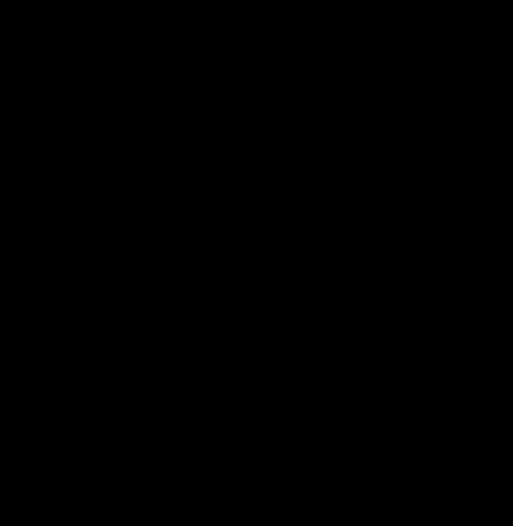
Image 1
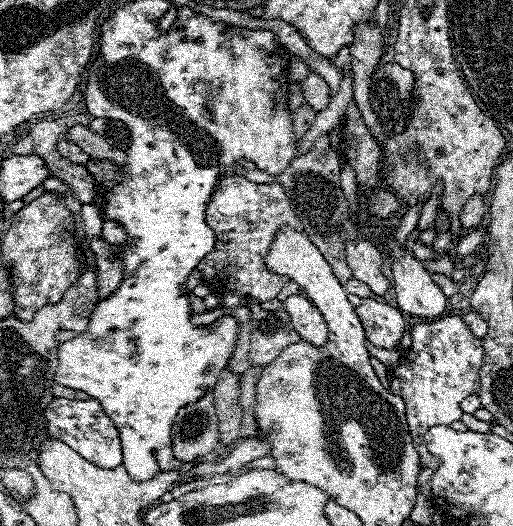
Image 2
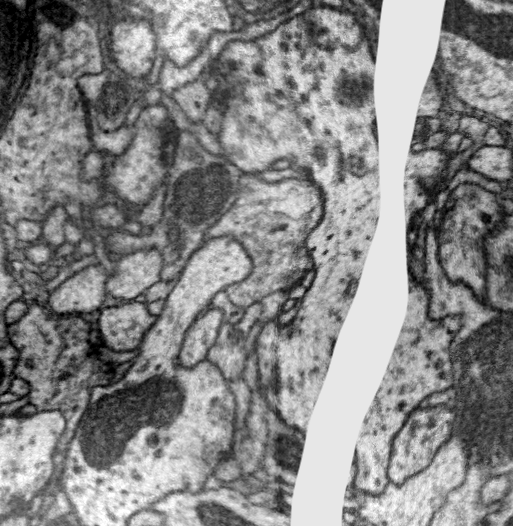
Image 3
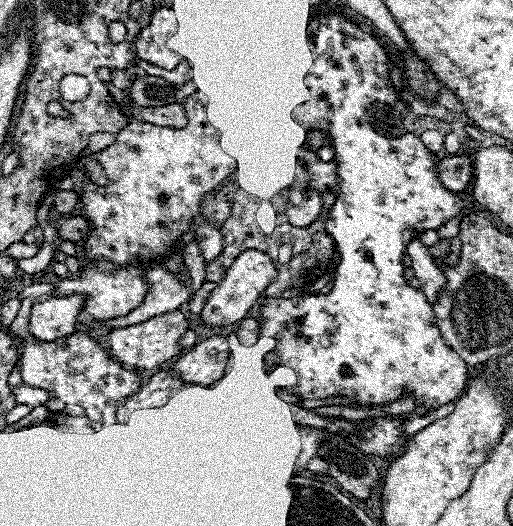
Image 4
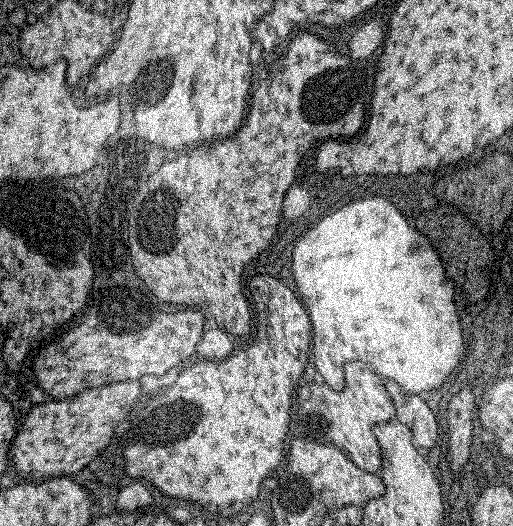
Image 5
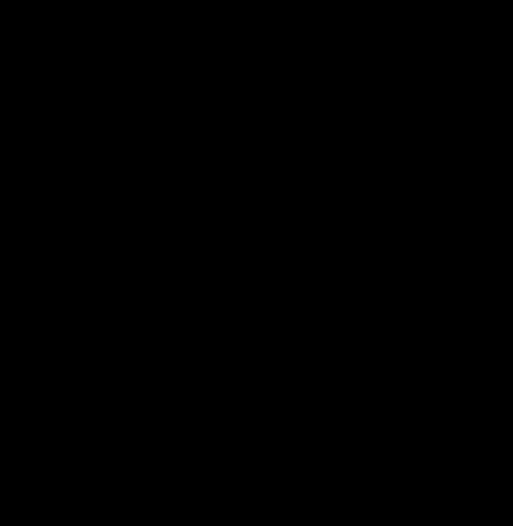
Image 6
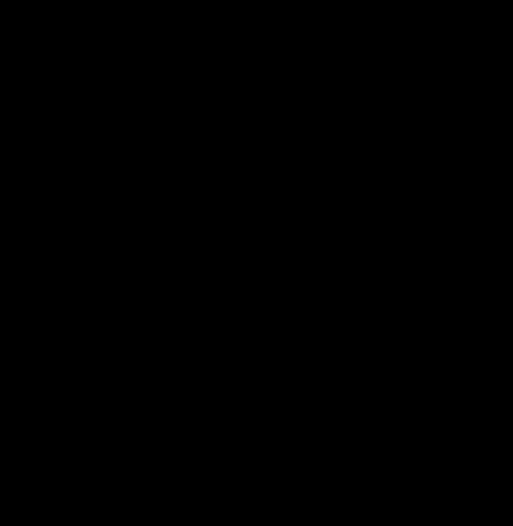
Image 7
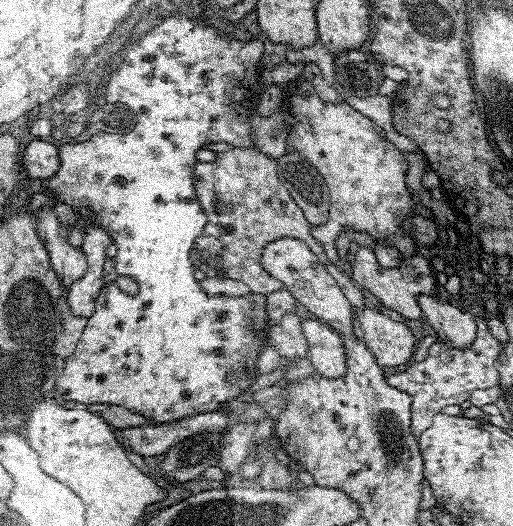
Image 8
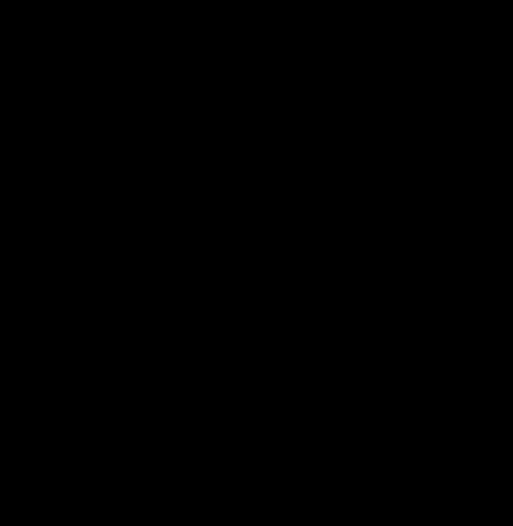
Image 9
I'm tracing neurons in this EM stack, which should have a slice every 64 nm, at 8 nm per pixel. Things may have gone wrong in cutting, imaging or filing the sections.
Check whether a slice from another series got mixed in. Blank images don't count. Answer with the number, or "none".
5

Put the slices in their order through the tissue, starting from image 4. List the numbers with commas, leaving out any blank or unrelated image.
4, 8, 3, 2

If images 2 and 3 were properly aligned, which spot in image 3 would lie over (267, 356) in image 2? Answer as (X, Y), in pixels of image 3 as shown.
(232, 376)

